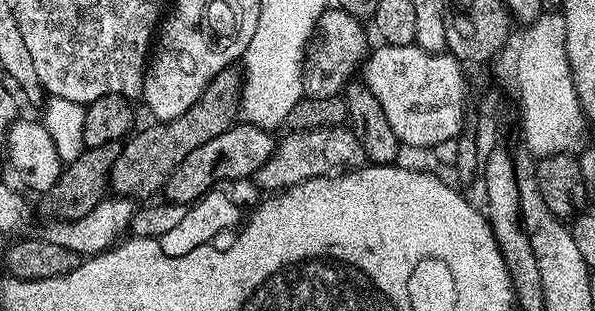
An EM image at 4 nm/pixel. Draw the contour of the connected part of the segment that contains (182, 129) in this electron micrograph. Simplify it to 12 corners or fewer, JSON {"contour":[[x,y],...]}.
{"contour":[[242,72],[212,79],[185,115],[128,136],[110,188],[128,199],[166,186],[193,147],[240,116]]}

